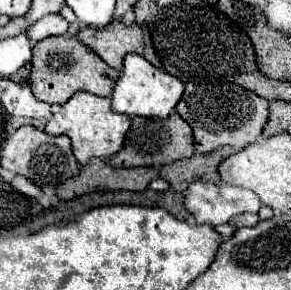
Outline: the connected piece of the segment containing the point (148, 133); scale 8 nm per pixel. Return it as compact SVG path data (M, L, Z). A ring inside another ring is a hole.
M172 113L168 119L134 117L132 127L126 133L124 147L110 159L110 165L112 167L146 167L146 165L162 167L178 159L192 157L192 153L194 153L192 127L178 113Z

